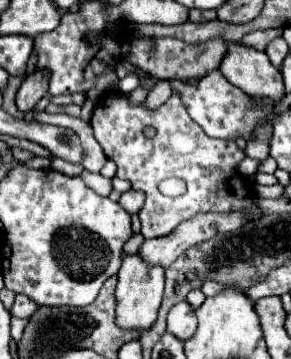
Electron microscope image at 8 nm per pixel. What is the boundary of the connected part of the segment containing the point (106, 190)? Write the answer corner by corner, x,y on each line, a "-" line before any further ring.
84,170
81,178
86,182
86,185
102,196
109,196
112,191
111,179
104,178
100,174
91,173

